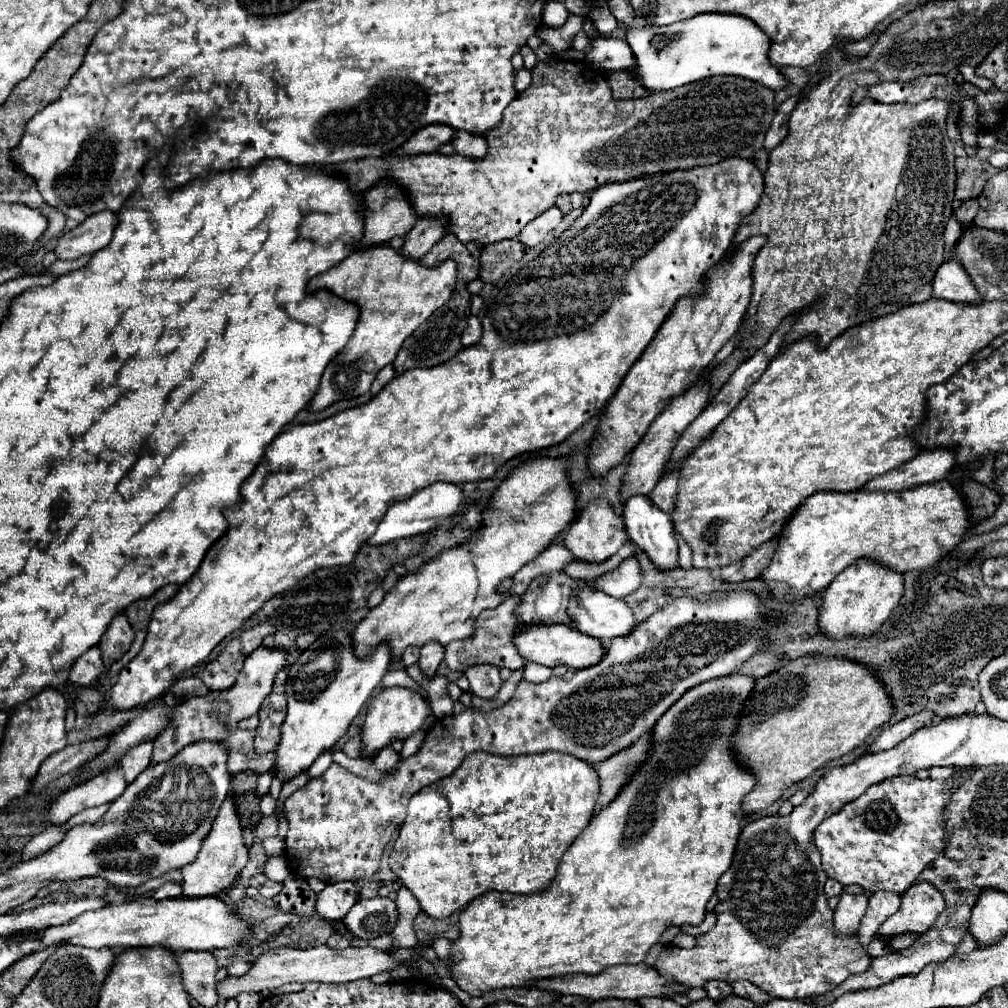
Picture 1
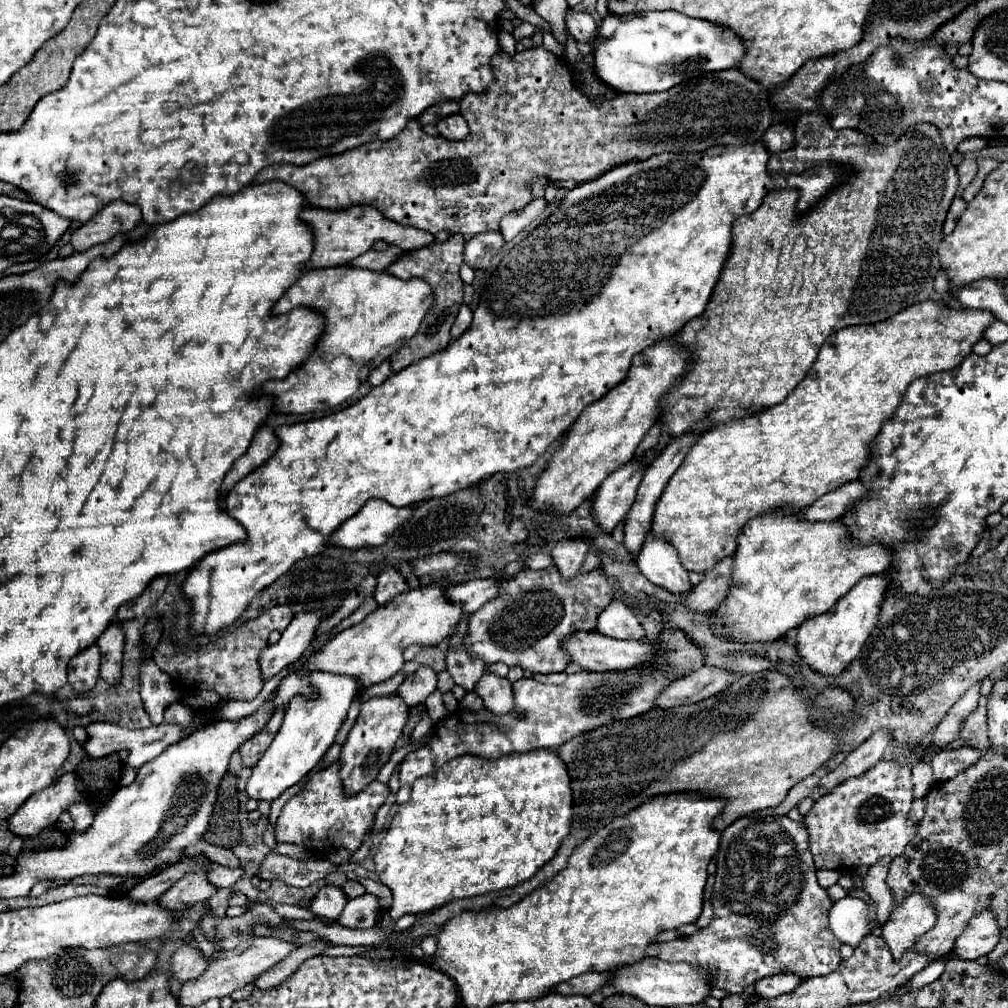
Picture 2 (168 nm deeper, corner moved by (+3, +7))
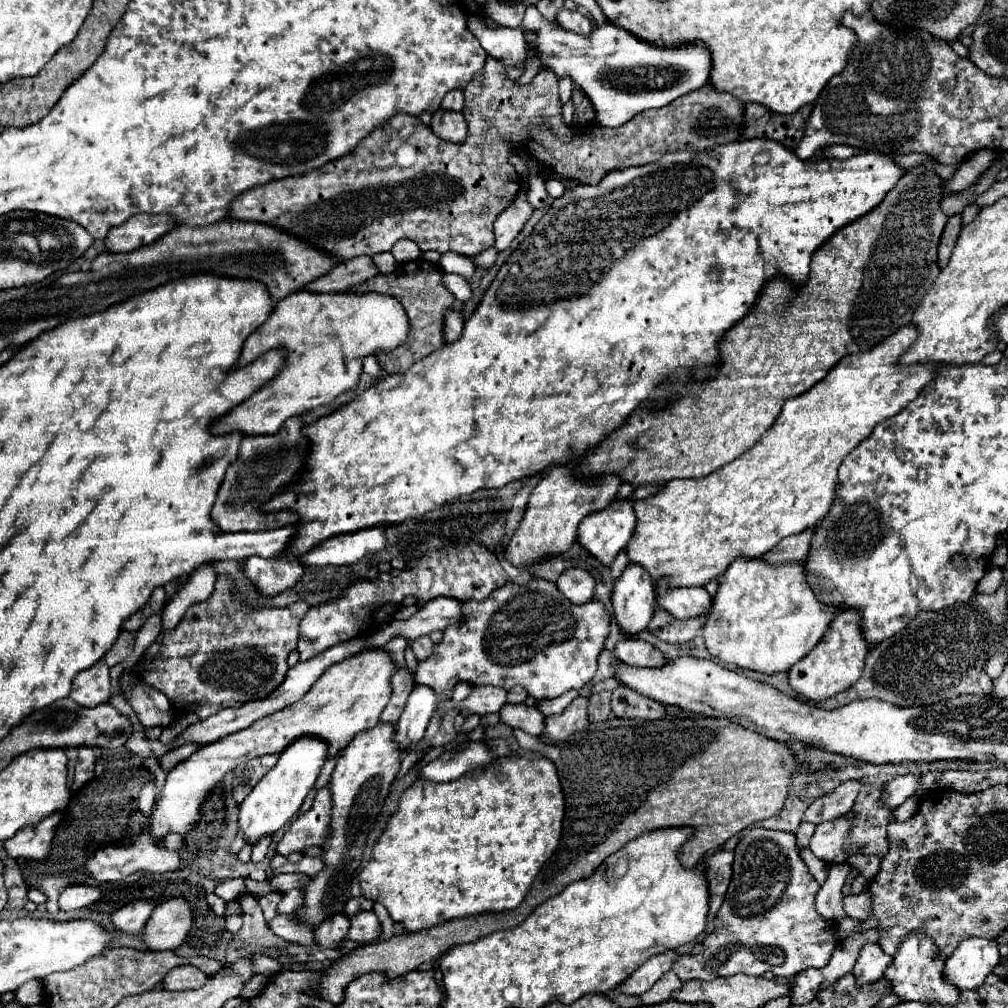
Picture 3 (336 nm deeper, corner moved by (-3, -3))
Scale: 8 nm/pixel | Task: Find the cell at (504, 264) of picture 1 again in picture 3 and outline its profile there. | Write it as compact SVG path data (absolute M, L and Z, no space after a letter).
M491 247L491 249L485 249L479 255L475 255L475 265L489 269L495 263L495 259L497 259L497 249Z

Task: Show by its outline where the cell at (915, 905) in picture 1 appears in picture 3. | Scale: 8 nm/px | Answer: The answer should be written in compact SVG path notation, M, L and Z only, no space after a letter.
M913 933L903 939L899 951L893 955L893 963L885 971L885 979L891 983L891 993L897 995L899 1003L919 1001L919 1003L957 1005L959 989L955 989L943 979L943 965L945 965L945 957L937 959L935 945L931 943L931 939L921 933Z

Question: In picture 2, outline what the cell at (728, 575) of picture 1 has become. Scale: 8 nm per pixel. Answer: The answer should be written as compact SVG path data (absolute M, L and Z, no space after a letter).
M733 555L725 557L715 569L707 571L705 579L693 587L691 595L687 597L687 605L695 611L713 611L719 603L723 603L731 589L731 567Z

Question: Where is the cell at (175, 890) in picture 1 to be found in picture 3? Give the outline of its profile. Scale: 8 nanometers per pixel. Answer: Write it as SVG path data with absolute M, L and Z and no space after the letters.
M133 901L129 905L123 905L111 915L111 923L117 931L125 935L139 935L153 911L153 903L147 901Z

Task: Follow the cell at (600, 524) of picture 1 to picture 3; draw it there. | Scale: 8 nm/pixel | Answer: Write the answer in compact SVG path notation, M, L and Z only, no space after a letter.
M567 569L557 579L557 589L571 601L571 603L587 603L593 599L595 579L583 569Z

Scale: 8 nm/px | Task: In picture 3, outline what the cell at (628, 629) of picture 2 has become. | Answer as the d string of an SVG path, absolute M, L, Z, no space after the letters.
M623 637L613 653L621 663L631 667L663 667L667 663L667 659L657 647L637 637Z

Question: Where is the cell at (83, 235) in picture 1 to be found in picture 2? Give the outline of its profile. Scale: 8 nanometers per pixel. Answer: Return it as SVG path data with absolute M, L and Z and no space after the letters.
M111 201L91 221L83 223L71 233L71 247L75 253L87 251L93 245L105 243L115 235L129 233L141 223L141 209L125 201Z

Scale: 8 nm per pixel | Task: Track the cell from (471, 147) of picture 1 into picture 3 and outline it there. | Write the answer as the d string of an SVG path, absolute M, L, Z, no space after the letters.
M435 111L431 119L431 129L441 139L451 143L463 143L467 135L467 123L459 111Z

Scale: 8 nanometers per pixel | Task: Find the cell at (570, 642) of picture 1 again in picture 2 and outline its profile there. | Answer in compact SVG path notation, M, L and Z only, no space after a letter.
M571 633L563 641L563 649L571 653L571 663L577 663L585 671L609 671L609 669L633 669L651 661L655 649L643 641L621 641L603 637L601 633Z

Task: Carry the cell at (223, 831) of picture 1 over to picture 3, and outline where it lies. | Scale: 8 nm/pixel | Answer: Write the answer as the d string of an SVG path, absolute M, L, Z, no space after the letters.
M169 899L153 909L153 915L145 923L143 943L151 951L171 951L183 945L191 929L191 909L183 899Z

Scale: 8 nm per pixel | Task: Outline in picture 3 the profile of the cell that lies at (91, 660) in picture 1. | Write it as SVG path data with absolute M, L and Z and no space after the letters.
M97 661L91 669L79 673L73 679L73 689L69 697L83 707L97 707L99 703L105 703L109 699L109 667L105 661Z

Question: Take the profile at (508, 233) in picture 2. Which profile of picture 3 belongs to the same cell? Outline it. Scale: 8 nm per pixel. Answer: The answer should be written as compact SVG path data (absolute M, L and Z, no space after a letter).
M519 193L515 197L515 201L497 217L495 221L495 249L503 251L511 245L511 241L517 237L517 233L521 231L521 227L525 225L525 221L531 217L533 207L527 203L525 193Z

